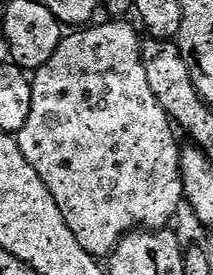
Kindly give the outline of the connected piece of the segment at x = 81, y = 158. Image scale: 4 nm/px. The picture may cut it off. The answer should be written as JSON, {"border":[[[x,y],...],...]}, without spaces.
{"border":[[[108,19],[105,25],[93,24],[91,27],[80,27],[69,32],[72,34],[69,37],[67,34],[61,40],[58,51],[54,51],[54,55],[50,55],[50,59],[41,69],[35,70],[34,76],[31,78],[30,119],[26,119],[26,127],[22,127],[22,131],[18,134],[22,155],[26,155],[30,167],[34,167],[34,171],[38,171],[38,175],[42,179],[42,183],[46,183],[50,195],[54,195],[54,203],[58,203],[58,211],[62,211],[62,219],[66,219],[66,227],[70,227],[70,231],[74,231],[74,239],[78,239],[78,243],[82,243],[82,247],[86,247],[86,251],[91,257],[97,259],[111,257],[115,249],[120,246],[120,240],[128,233],[169,228],[173,224],[171,221],[175,219],[180,205],[182,209],[185,204],[184,184],[180,174],[182,145],[181,142],[176,142],[177,130],[174,128],[172,118],[166,111],[162,111],[162,103],[158,103],[158,99],[154,99],[154,91],[150,91],[150,82],[146,80],[146,67],[141,53],[142,37],[137,26],[135,24],[132,26],[130,22],[131,20],[128,19]]]}

